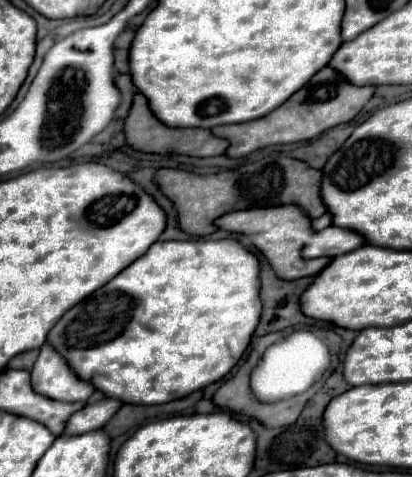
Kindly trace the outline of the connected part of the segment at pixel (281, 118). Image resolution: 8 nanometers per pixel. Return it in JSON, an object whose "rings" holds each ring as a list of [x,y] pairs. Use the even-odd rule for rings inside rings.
{"rings":[[[324,66],[296,94],[292,94],[288,98],[288,102],[284,102],[280,108],[272,110],[272,114],[266,114],[264,118],[258,118],[258,120],[252,120],[246,124],[218,126],[212,130],[212,134],[230,142],[228,150],[224,152],[228,158],[240,158],[240,156],[246,156],[264,146],[310,140],[332,126],[350,122],[362,110],[362,106],[370,100],[372,94],[374,94],[372,86],[362,86],[362,88],[352,86],[336,70]]]}

